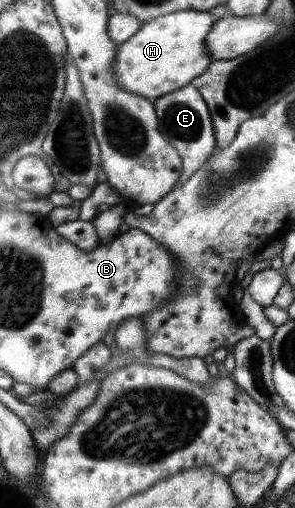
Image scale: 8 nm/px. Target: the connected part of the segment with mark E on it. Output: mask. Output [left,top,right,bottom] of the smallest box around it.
[154,84,216,188]

